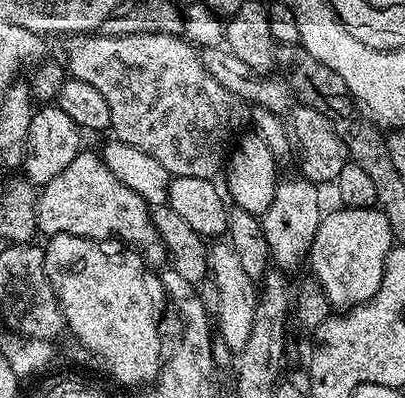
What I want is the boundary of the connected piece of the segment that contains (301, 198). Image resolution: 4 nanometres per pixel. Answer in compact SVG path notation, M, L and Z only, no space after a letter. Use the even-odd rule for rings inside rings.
M303 177L295 178L285 183L284 180L277 182L276 196L262 215L268 254L271 262L280 267L296 267L303 259L305 262L309 258L322 218L319 203L321 188Z

